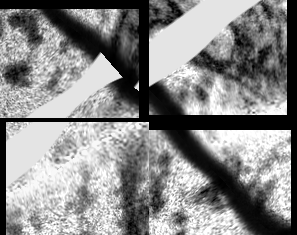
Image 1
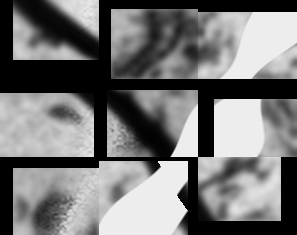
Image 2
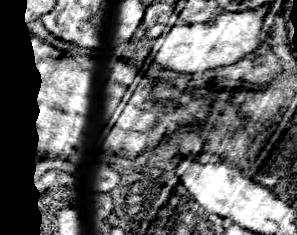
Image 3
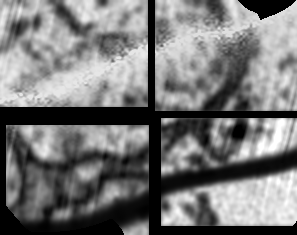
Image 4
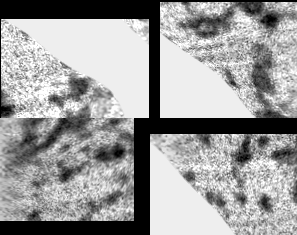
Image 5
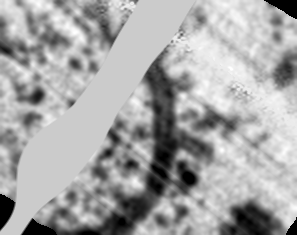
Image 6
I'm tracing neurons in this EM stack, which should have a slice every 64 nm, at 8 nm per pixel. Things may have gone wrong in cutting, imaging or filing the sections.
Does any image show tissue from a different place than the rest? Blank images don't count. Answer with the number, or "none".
3

